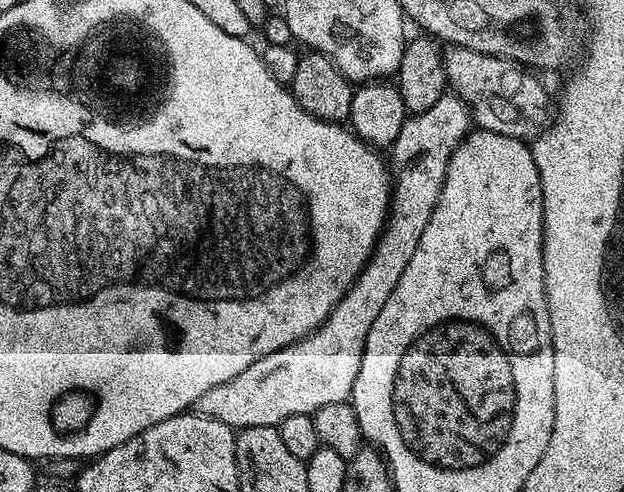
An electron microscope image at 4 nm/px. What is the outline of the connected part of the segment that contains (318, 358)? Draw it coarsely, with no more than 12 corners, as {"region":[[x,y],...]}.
{"region":[[446,93],[391,148],[373,256],[310,335],[195,405],[277,428],[353,394],[471,112]]}

